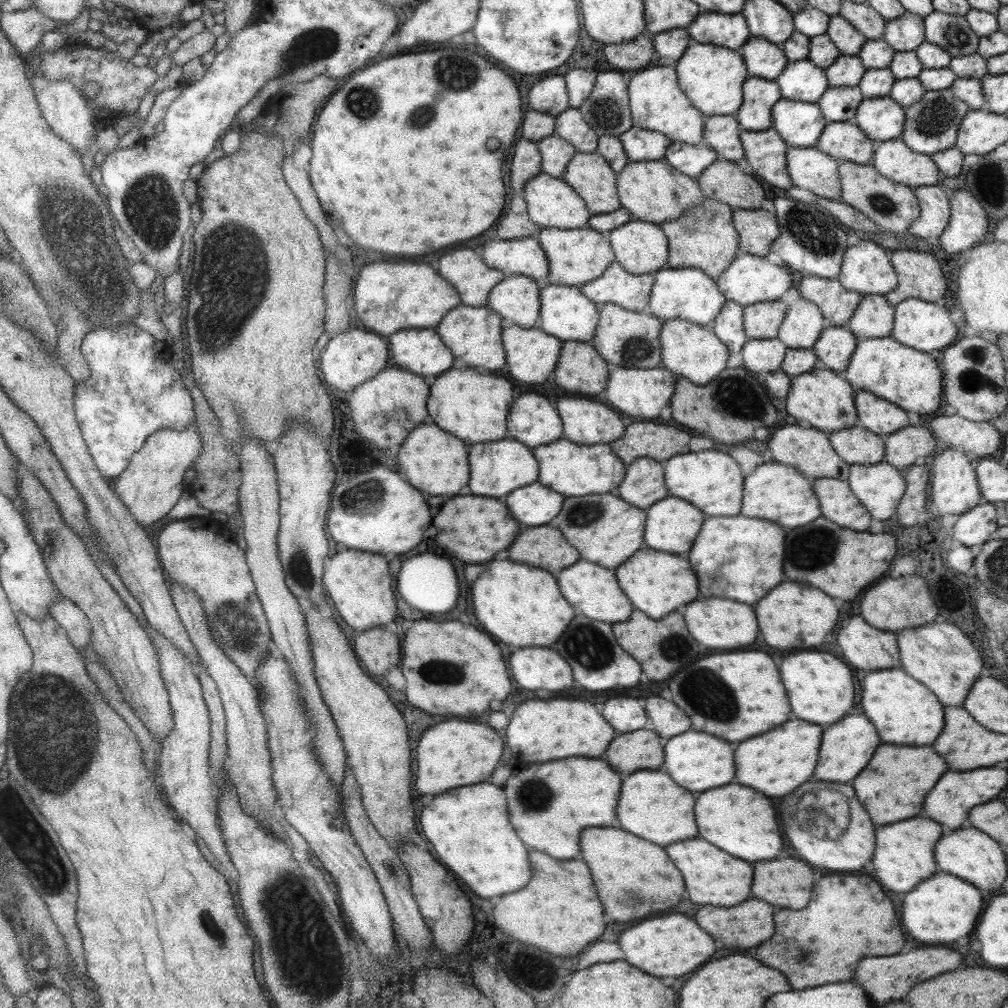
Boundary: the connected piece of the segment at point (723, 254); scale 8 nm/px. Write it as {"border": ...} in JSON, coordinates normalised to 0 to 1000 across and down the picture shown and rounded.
{"border":[[[699,195],[695,203],[689,203],[680,208],[674,216],[654,221],[654,226],[659,231],[664,244],[662,265],[675,267],[676,265],[689,265],[697,269],[708,279],[731,251],[734,250],[732,243],[732,231],[725,220],[727,206],[709,197]]]}

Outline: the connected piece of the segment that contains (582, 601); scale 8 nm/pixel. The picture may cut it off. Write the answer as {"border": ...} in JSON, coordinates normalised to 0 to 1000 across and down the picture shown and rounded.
{"border":[[[571,556],[570,560],[564,563],[557,564],[555,571],[553,571],[553,579],[555,579],[559,593],[566,599],[570,607],[574,605],[578,611],[586,615],[596,615],[596,617],[604,617],[607,620],[608,618],[620,617],[628,607],[629,602],[624,599],[618,586],[614,585],[614,578],[607,564],[600,565],[597,562],[587,558]]]}

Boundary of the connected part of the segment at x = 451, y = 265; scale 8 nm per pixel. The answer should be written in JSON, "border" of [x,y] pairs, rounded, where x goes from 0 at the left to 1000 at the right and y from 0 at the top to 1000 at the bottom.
{"border":[[[463,246],[441,252],[434,270],[451,284],[457,302],[469,305],[481,305],[485,288],[501,274],[497,268],[481,264],[475,250]]]}

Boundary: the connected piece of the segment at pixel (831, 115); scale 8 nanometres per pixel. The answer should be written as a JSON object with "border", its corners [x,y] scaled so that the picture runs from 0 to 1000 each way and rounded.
{"border":[[[851,84],[822,85],[811,101],[820,121],[845,120],[851,103],[857,98]]]}

